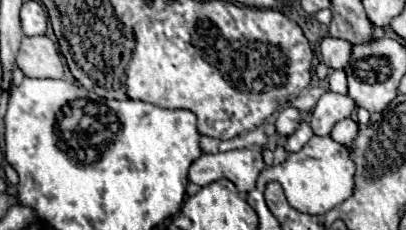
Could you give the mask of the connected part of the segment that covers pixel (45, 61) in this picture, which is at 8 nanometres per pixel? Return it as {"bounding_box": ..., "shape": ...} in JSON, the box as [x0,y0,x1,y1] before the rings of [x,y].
{"bounding_box":[17,35,63,79],"shape":[[[45,35],[23,37],[17,53],[17,67],[31,79],[63,79],[57,45]]]}

